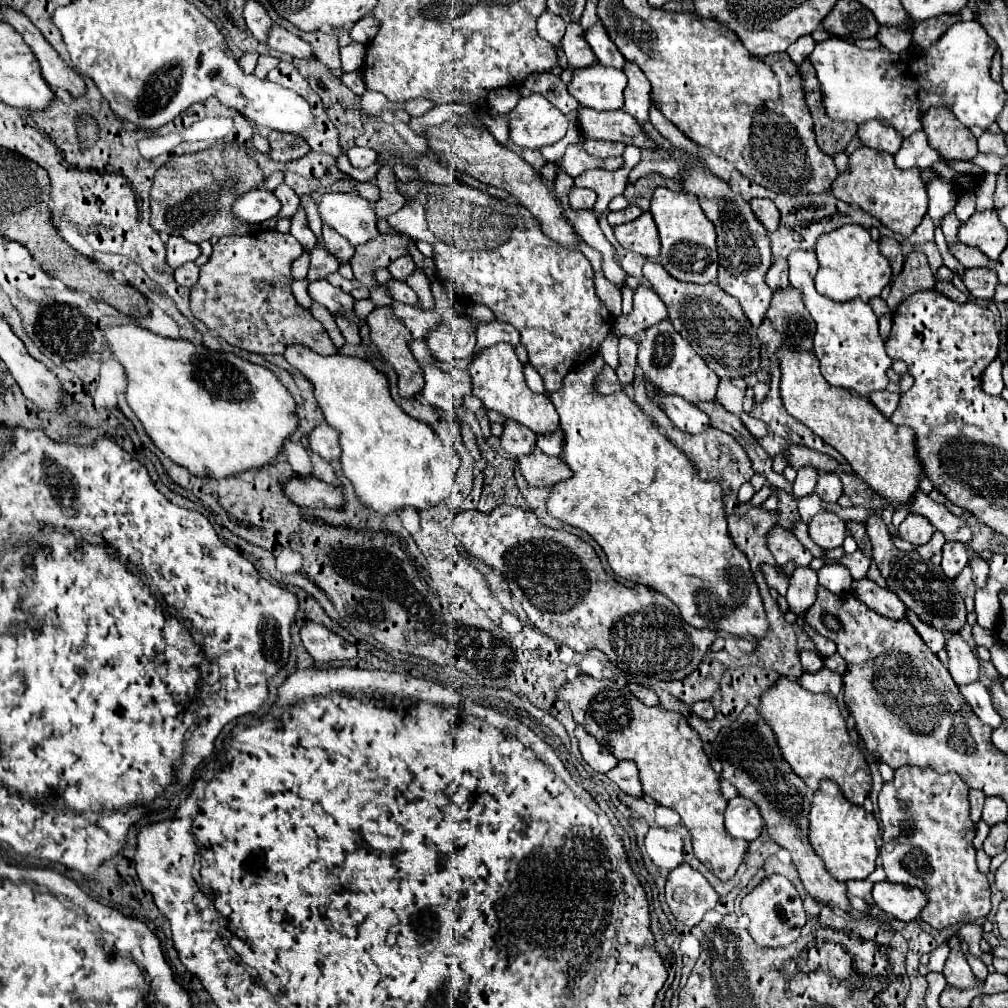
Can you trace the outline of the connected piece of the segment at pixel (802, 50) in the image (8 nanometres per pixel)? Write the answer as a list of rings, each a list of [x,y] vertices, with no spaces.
[[[803,36],[801,40],[797,40],[795,44],[789,46],[787,54],[791,56],[791,60],[795,60],[797,64],[801,64],[809,56],[809,52],[813,52],[815,46],[817,46],[817,42],[811,36]]]

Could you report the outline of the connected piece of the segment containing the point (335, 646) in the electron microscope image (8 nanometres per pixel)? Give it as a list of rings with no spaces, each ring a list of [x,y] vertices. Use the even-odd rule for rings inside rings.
[[[305,624],[305,628],[301,628],[301,640],[317,662],[351,660],[357,656],[357,648],[353,644],[345,642],[323,624]]]

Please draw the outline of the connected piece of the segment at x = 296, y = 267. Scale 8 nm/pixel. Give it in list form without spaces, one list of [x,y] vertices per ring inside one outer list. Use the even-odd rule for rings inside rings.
[[[304,252],[303,255],[295,260],[292,264],[291,274],[295,280],[301,280],[301,278],[306,278],[307,272],[310,265],[310,254],[309,252]]]

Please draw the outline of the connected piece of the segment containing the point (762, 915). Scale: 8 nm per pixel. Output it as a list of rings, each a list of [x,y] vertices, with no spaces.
[[[779,874],[765,878],[757,888],[753,888],[741,900],[741,912],[751,920],[747,928],[751,938],[763,948],[779,948],[795,942],[801,934],[801,928],[805,926],[805,910],[801,896],[797,894],[795,886]]]

